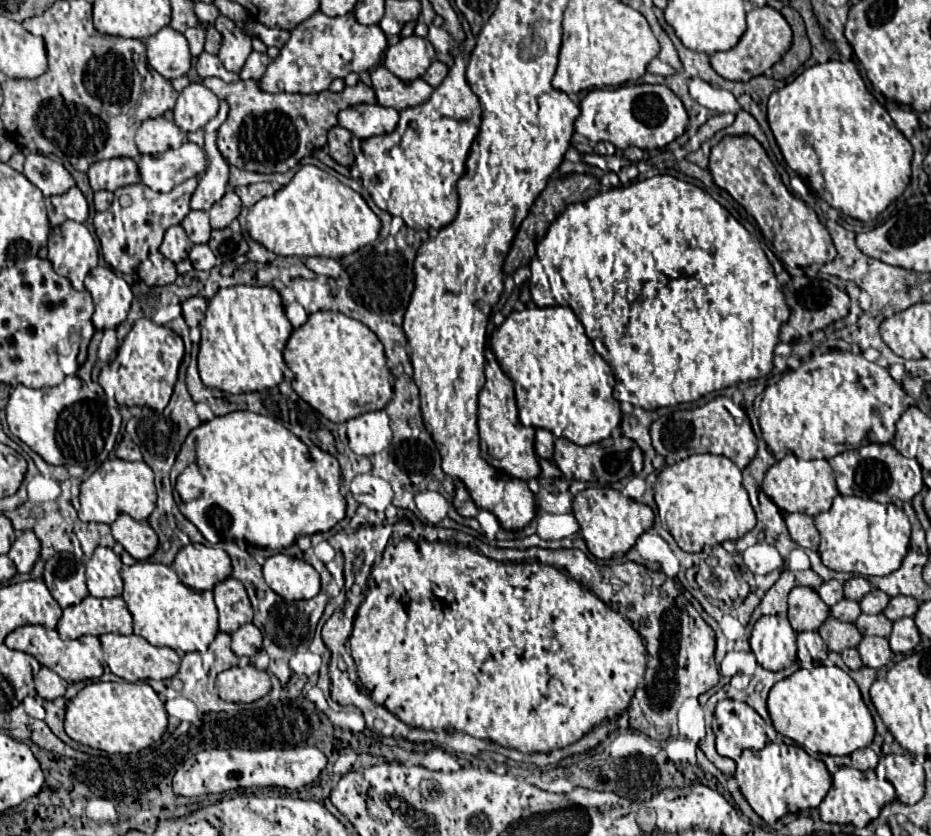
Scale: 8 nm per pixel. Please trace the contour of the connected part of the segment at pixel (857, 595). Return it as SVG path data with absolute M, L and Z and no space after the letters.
M853 577L845 583L845 597L853 601L861 601L871 591L871 583L867 577Z

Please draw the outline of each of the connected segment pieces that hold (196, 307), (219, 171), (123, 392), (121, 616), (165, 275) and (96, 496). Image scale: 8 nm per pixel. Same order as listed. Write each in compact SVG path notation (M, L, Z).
M189 297L183 301L183 317L185 317L193 337L197 337L197 329L199 329L205 309L207 309L207 301L203 297Z
M221 101L221 109L217 113L217 117L205 125L205 151L209 157L209 167L205 171L205 175L199 179L199 185L191 197L191 209L201 209L201 211L209 211L213 207L213 203L217 203L225 191L227 191L227 181L229 181L229 163L223 159L223 155L217 149L217 129L219 125L227 119L227 103Z
M137 319L129 335L119 347L119 353L100 372L98 383L107 398L113 398L119 406L151 407L156 413L162 413L175 385L175 373L167 371L161 361L159 339L163 335L164 325L157 325L151 319Z
M85 597L81 603L63 609L57 623L57 633L61 639L77 639L83 635L103 635L103 633L133 633L133 619L123 601L123 597L97 599Z
M159 251L151 253L137 269L137 275L147 285L169 285L177 279L175 263L165 259Z
M109 459L105 461L89 479L81 483L79 495L79 519L111 525L121 513L131 515L135 521L145 521L155 509L157 493L153 485L153 471L145 461L123 461Z

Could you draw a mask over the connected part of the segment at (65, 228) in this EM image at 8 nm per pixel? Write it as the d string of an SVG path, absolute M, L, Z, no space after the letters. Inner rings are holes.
M65 221L49 231L47 259L53 269L67 277L75 291L83 291L85 275L99 262L99 250L93 235L83 223Z

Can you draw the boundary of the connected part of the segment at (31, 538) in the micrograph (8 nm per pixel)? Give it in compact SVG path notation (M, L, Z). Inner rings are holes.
M23 531L15 543L11 545L11 551L7 553L9 559L15 563L19 573L29 573L35 565L35 561L39 559L39 551L41 551L41 543L35 537L33 531Z

